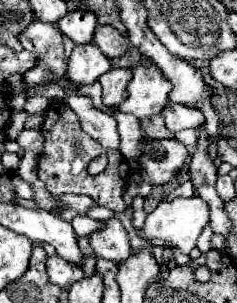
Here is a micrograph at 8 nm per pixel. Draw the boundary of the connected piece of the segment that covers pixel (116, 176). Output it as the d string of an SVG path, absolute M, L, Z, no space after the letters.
M51 101L47 111L45 111L45 121L41 125L43 137L45 137L45 149L39 157L39 167L37 167L37 175L39 179L47 185L47 191L53 195L61 195L61 193L81 193L91 197L95 203L111 209L111 211L125 211L127 205L123 201L123 187L129 179L131 167L125 161L125 157L119 151L107 151L109 155L109 163L107 169L99 175L89 175L87 173L87 165L91 159L99 157L103 153L103 147L93 141L79 125L77 115L63 103L63 101Z

